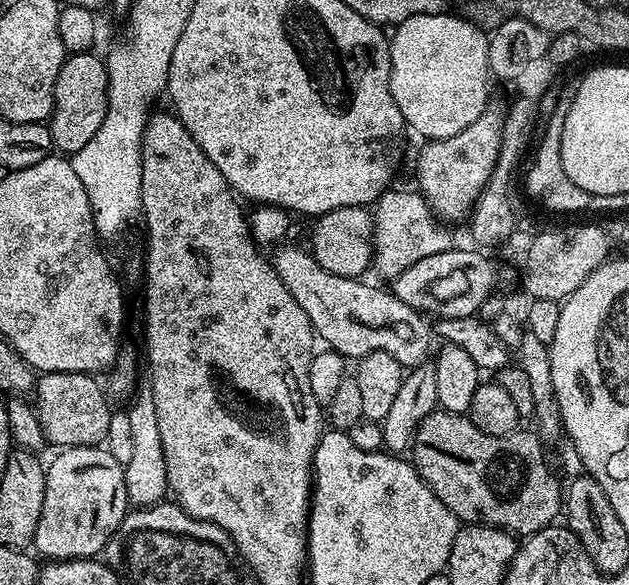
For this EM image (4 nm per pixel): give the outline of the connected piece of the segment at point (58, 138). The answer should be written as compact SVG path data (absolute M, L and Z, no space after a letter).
M94 52L69 55L56 80L54 111L49 116L48 125L55 151L66 156L80 152L80 148L96 136L104 112L108 112L108 72L105 61L96 55Z

